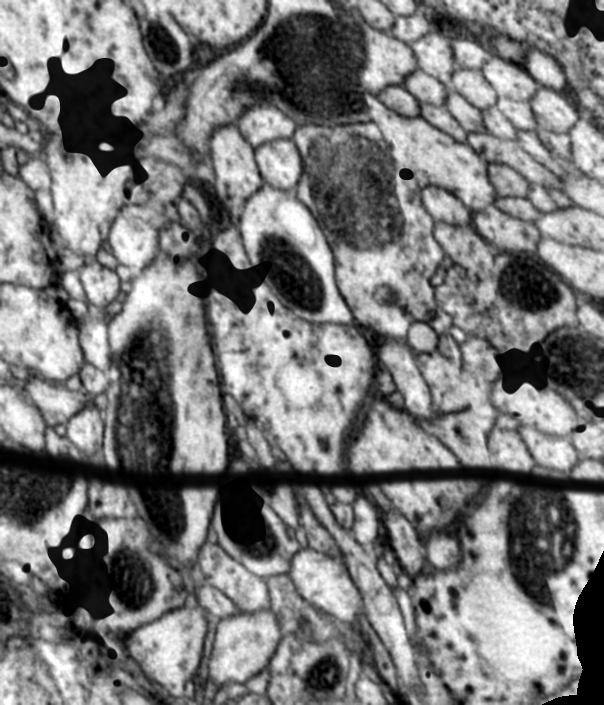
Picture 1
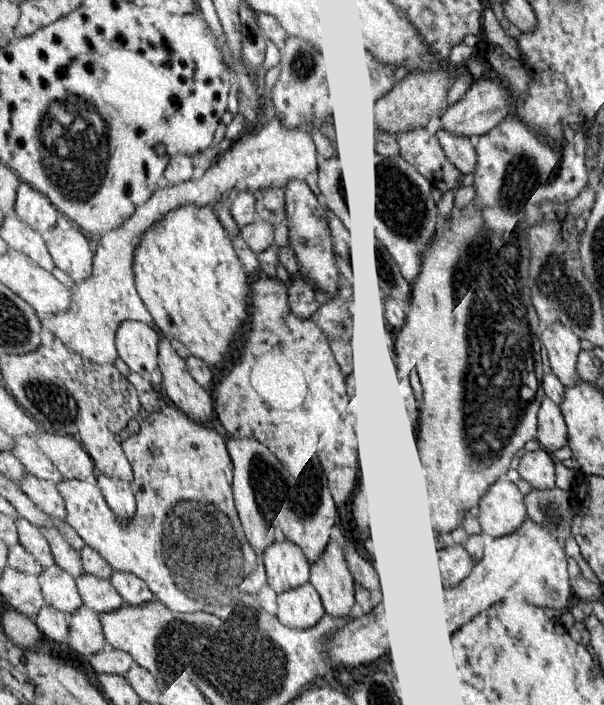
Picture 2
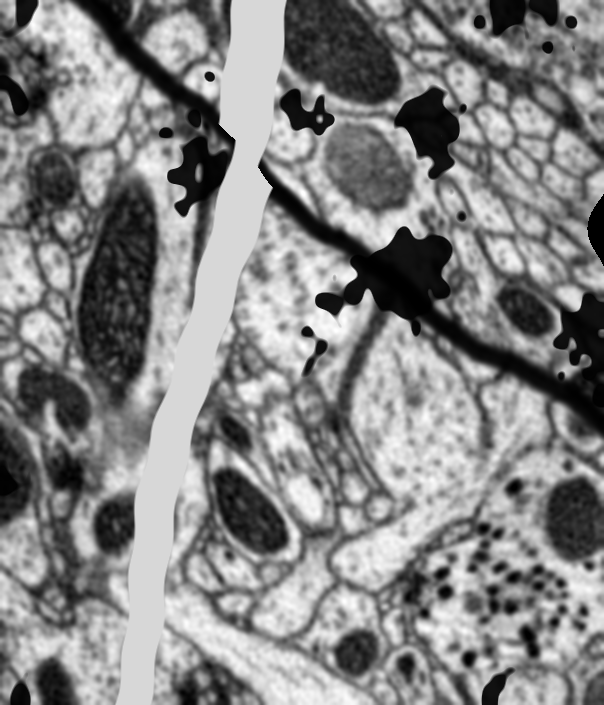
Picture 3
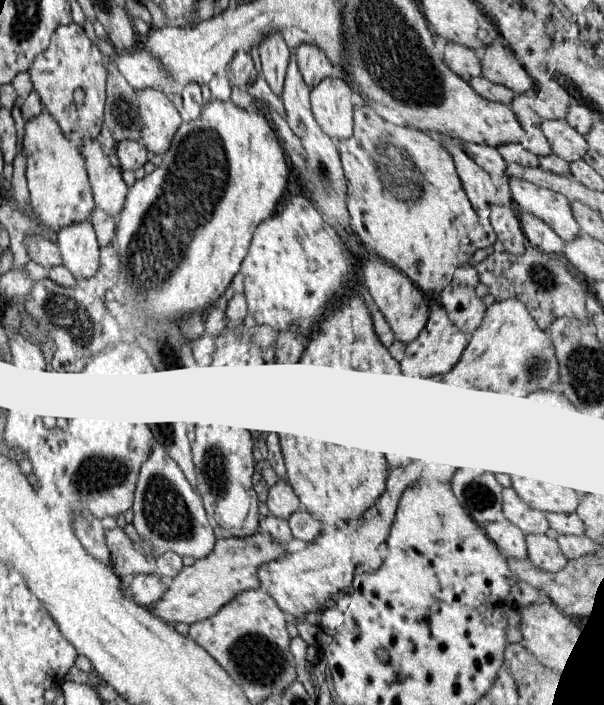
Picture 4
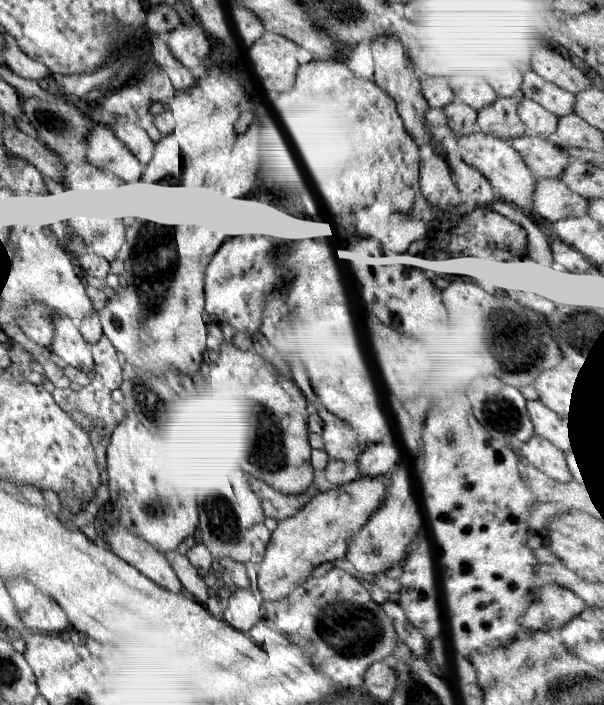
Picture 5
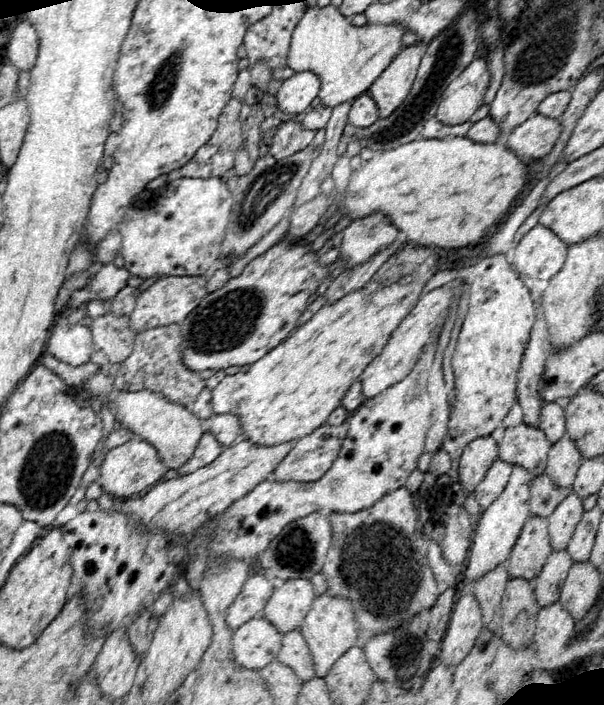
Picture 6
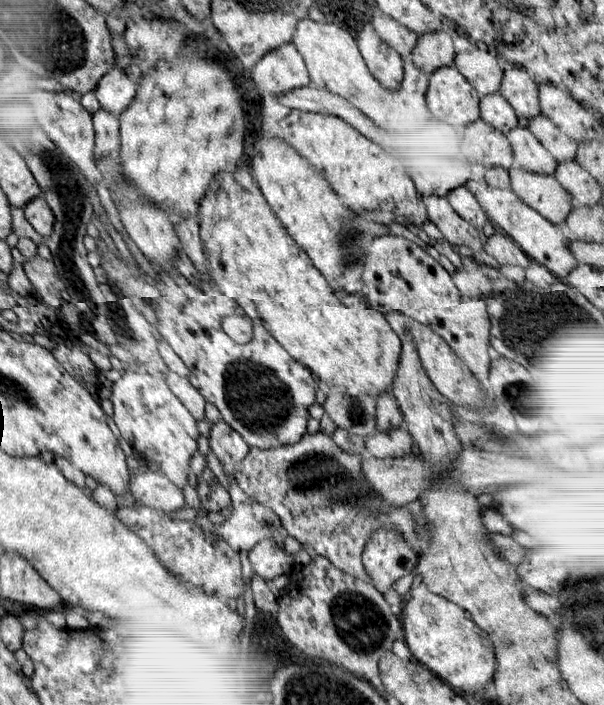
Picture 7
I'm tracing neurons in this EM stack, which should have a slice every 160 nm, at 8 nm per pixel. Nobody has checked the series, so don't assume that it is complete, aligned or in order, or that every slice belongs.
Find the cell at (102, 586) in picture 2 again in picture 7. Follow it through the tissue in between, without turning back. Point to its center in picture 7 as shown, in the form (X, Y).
(482, 145)

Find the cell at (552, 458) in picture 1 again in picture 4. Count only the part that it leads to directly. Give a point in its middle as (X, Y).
(531, 520)

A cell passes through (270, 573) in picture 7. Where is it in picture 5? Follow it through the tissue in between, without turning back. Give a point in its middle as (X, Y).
(243, 611)

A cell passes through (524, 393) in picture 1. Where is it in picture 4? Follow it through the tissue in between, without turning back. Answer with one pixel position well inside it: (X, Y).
(545, 491)

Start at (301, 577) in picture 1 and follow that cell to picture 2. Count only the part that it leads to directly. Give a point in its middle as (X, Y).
(270, 155)

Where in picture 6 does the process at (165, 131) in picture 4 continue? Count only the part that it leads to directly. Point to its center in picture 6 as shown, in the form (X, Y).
(387, 92)

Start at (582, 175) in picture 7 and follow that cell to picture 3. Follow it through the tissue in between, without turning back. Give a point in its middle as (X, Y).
(571, 189)

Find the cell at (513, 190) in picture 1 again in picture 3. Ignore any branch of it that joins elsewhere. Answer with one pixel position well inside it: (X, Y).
(529, 222)

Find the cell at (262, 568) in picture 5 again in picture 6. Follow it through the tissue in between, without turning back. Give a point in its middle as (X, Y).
(175, 433)

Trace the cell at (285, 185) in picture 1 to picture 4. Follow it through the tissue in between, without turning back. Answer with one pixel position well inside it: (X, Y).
(332, 107)

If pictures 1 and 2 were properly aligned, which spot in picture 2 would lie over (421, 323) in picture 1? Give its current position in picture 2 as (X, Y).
(158, 410)

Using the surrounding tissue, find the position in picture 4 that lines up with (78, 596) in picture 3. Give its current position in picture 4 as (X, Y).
(10, 558)

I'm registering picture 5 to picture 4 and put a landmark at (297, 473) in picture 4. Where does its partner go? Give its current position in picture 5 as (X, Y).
(358, 421)

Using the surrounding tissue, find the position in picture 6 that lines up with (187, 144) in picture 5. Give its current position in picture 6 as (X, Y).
(430, 180)

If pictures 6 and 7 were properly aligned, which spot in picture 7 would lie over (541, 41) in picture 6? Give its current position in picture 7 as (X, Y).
(42, 40)

